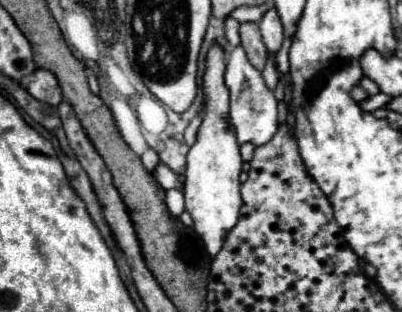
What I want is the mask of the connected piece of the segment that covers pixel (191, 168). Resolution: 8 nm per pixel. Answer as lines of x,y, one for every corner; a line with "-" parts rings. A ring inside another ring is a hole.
213,44
205,58
205,74
203,74
203,122
197,132
197,142
189,148
187,154
187,170
185,170
185,210
193,218
195,232
203,238
209,256
213,258
223,244
225,232
233,228
239,220
241,194
239,194
239,174
241,174
241,154
239,144
233,136
233,128
229,124
229,88
225,86
225,62
227,54
219,44

